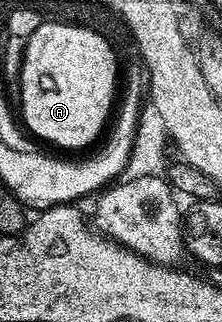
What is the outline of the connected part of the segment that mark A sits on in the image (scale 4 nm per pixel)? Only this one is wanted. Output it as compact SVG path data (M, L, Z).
M79 24L40 26L28 38L22 55L21 123L40 139L62 148L82 148L103 135L116 104L114 81L120 78L120 60L115 49L93 27L81 28Z

